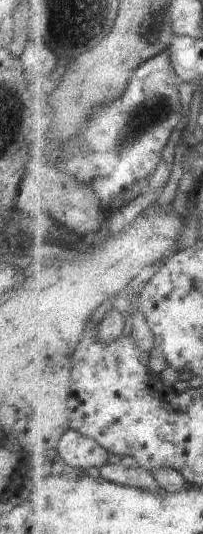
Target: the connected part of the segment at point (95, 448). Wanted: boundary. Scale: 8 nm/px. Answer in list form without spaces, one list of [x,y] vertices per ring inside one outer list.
[[[70,429],[63,436],[59,451],[62,458],[70,466],[76,468],[85,470],[91,469],[91,467],[100,467],[103,469],[109,464],[110,451],[96,439],[75,429]]]

